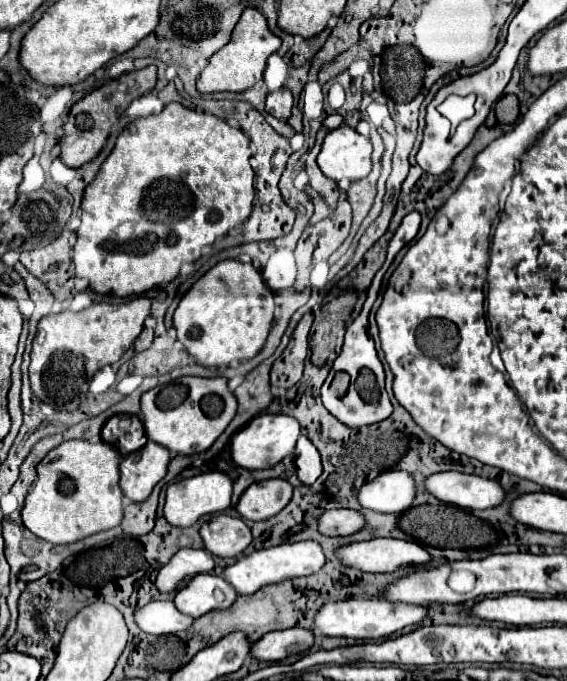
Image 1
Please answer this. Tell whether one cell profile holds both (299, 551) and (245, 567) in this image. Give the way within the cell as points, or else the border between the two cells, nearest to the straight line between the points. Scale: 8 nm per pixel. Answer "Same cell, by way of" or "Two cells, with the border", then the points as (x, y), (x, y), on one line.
Same cell, by way of (272, 565)

